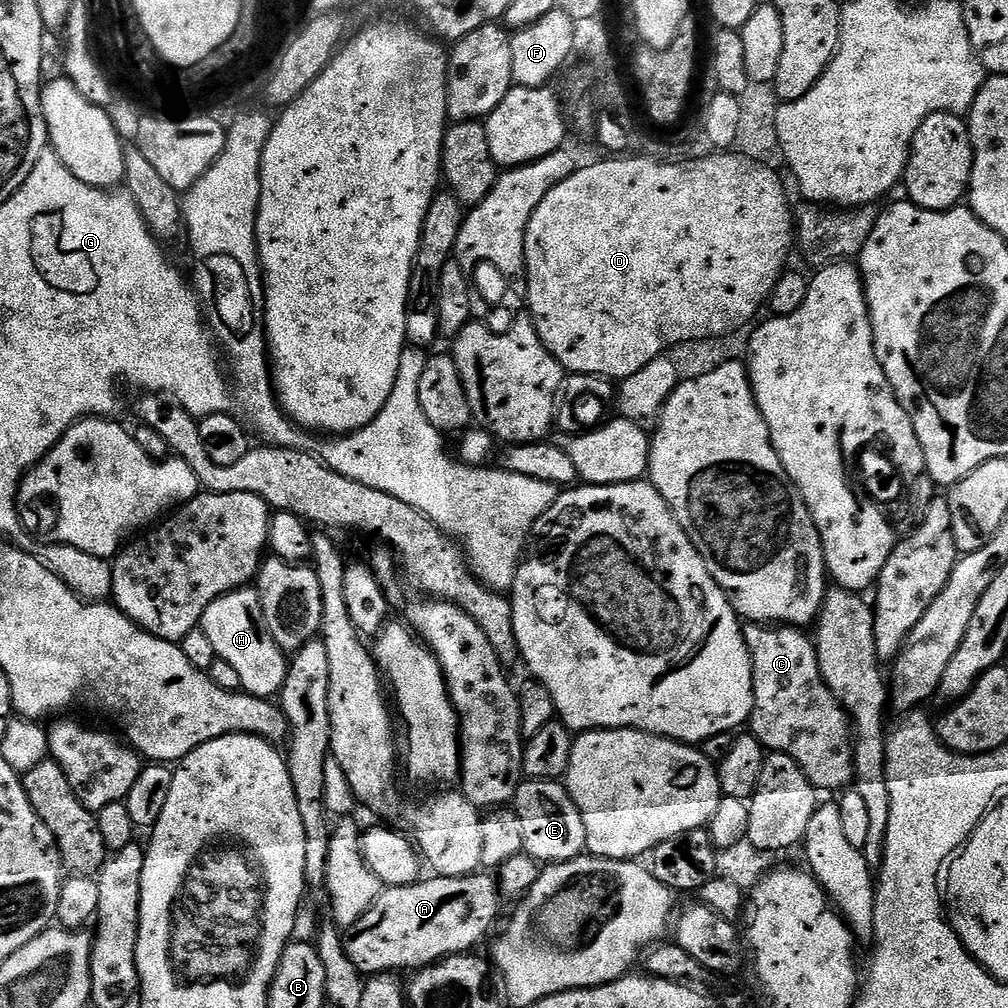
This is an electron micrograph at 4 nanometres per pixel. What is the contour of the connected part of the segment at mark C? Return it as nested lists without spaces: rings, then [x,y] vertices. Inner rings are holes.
[[[751,622],[745,623],[742,631],[752,659],[754,706],[750,721],[751,735],[759,738],[768,752],[781,752],[794,758],[802,774],[806,774],[806,778],[817,790],[824,791],[825,788],[828,792],[839,793],[847,789],[854,780],[852,721],[848,719],[848,712],[841,706],[840,700],[834,698],[834,694],[830,694],[822,678],[813,637],[807,631],[791,626],[765,626]]]

